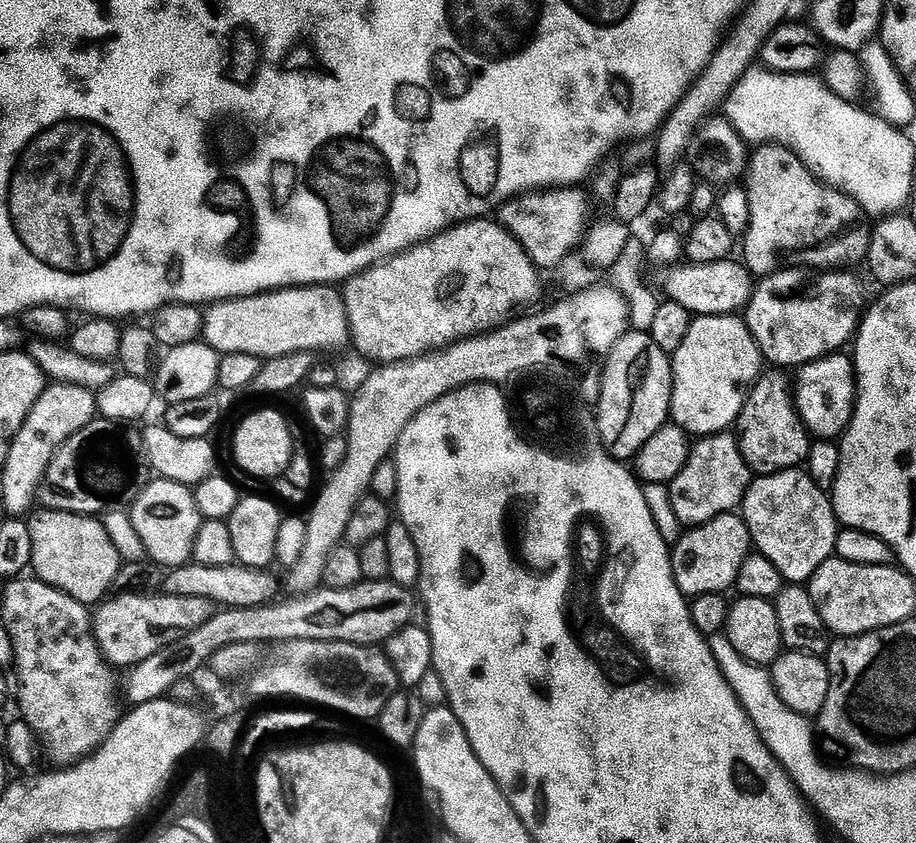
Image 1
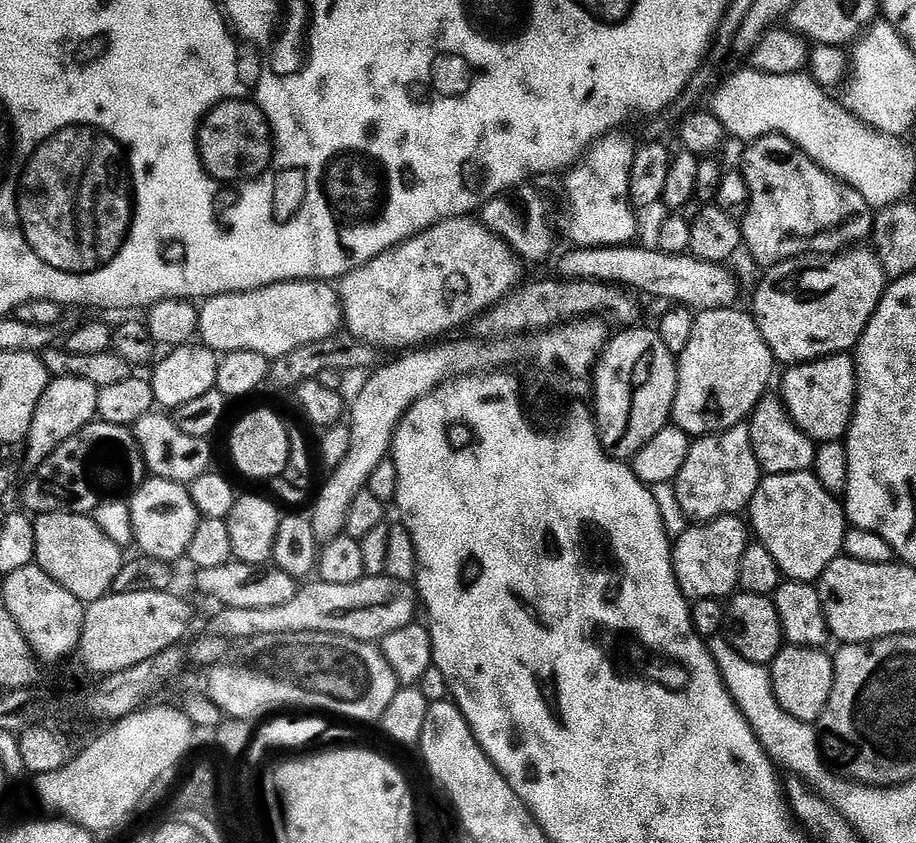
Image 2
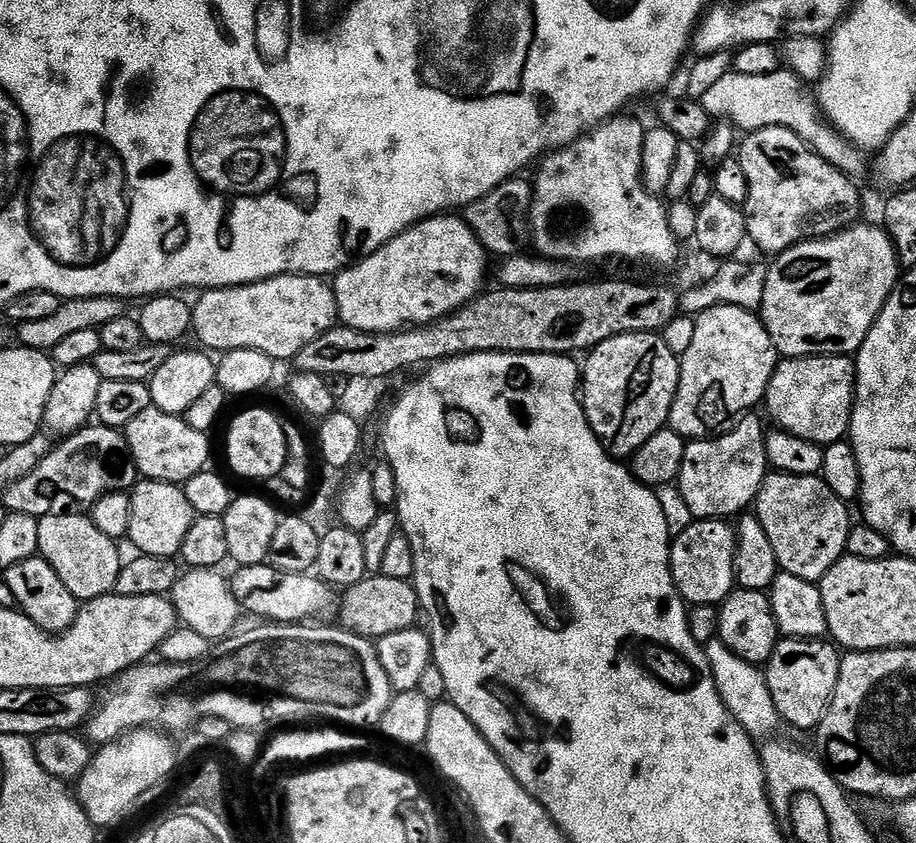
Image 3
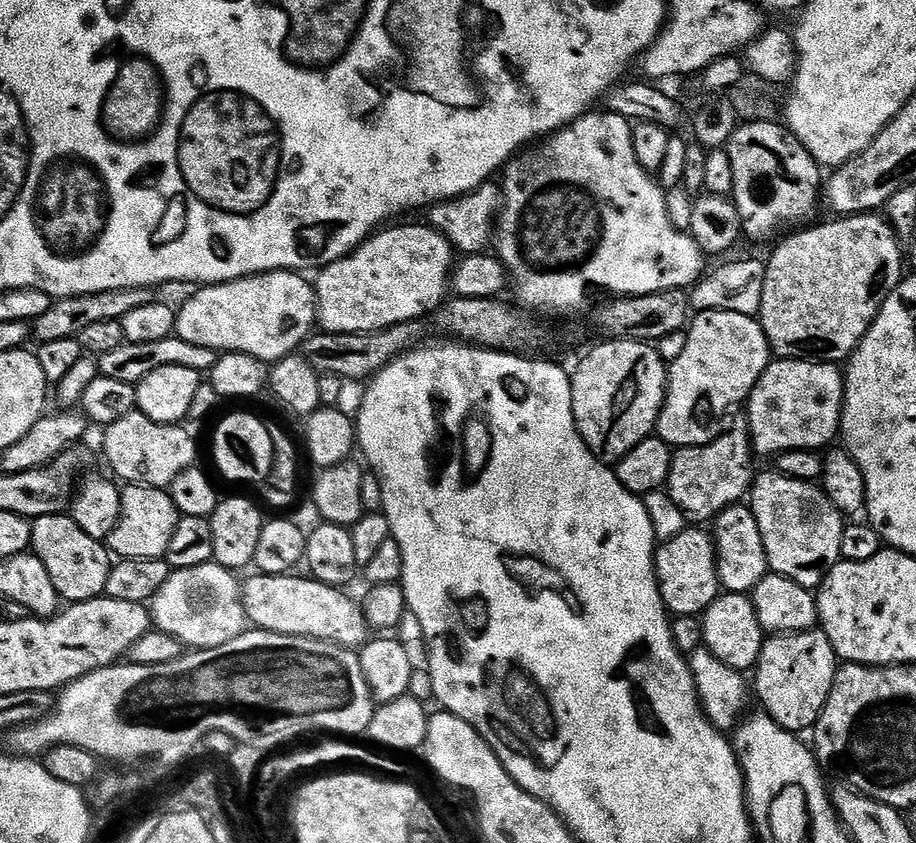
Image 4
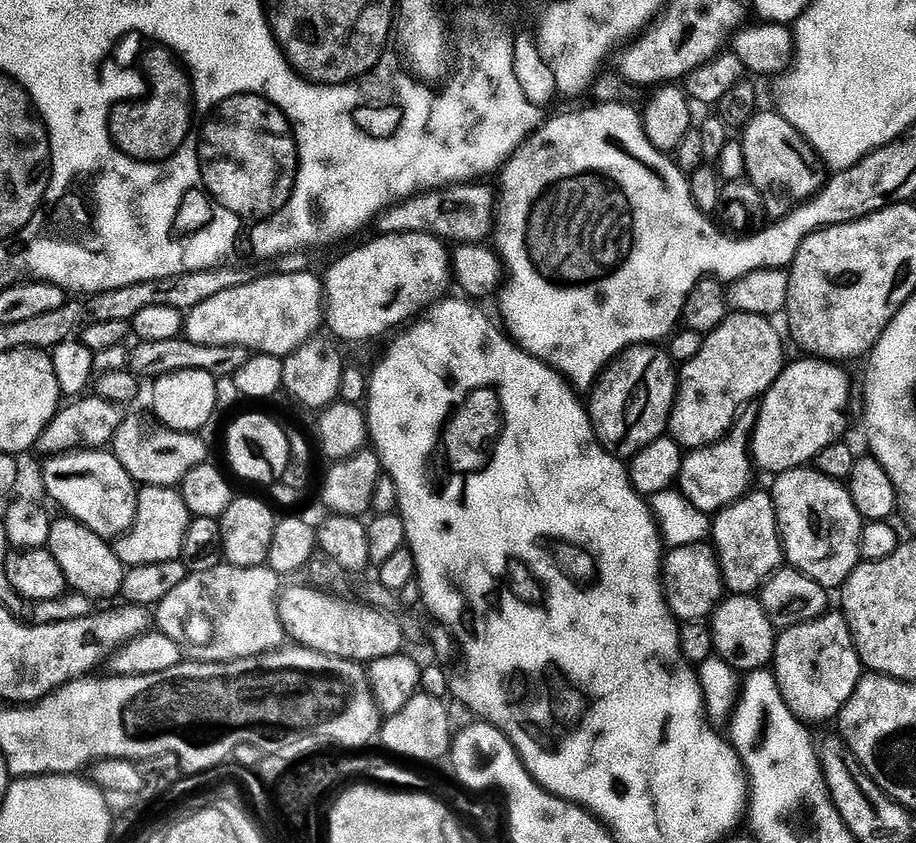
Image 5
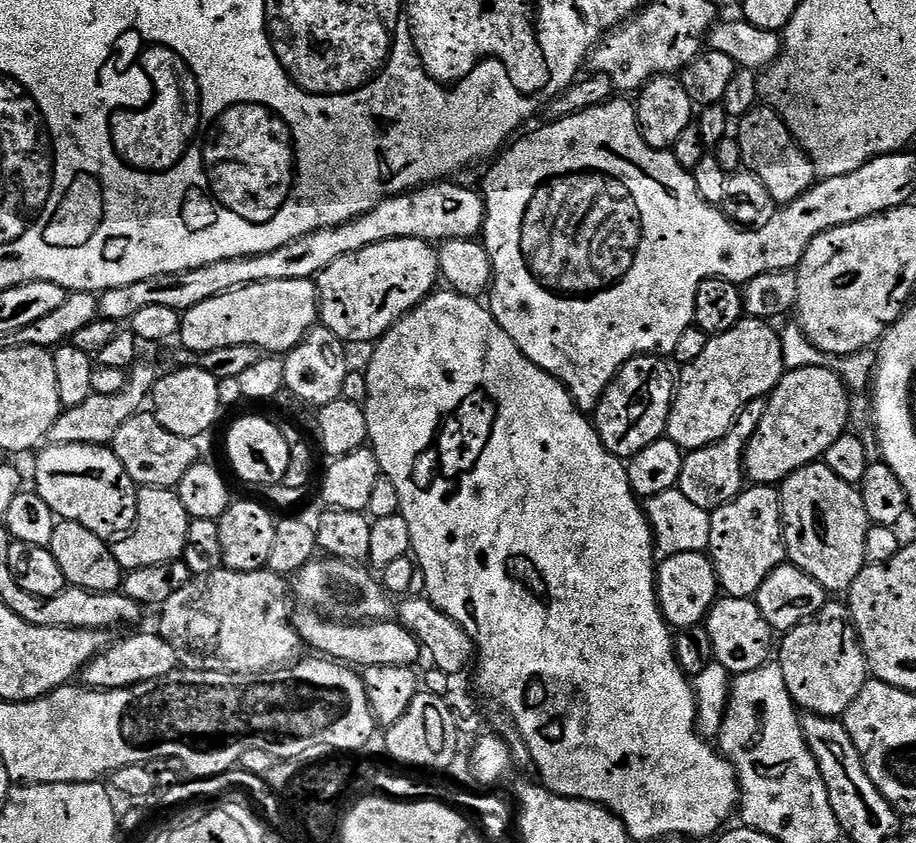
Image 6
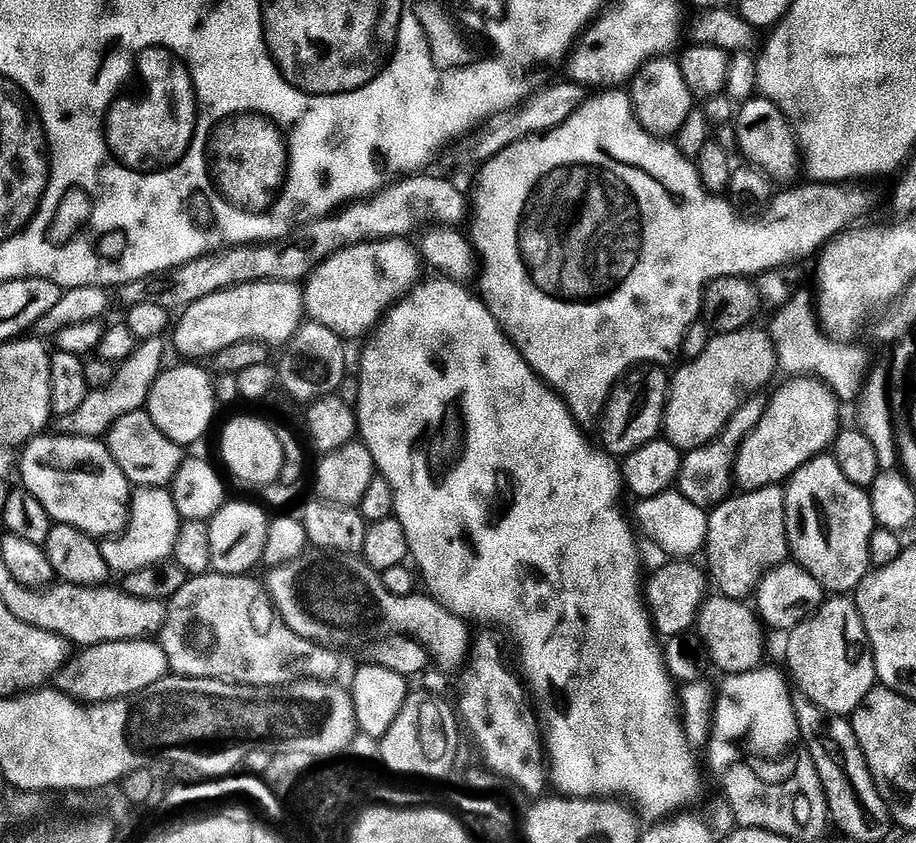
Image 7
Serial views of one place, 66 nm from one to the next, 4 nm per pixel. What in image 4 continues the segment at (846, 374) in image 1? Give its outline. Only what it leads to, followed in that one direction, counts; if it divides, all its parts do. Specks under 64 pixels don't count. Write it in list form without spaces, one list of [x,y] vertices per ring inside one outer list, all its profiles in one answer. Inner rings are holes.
[[[780,358],[773,359],[772,363],[768,365],[768,369],[762,374],[759,383],[756,384],[754,390],[749,394],[746,401],[746,409],[748,408],[748,423],[747,427],[750,429],[751,442],[757,449],[769,448],[770,451],[779,453],[781,450],[824,450],[829,447],[828,443],[832,439],[841,435],[840,420],[844,417],[844,390],[845,390],[845,373],[840,372],[832,364],[827,364],[827,359],[816,358],[820,360],[780,360]]]

